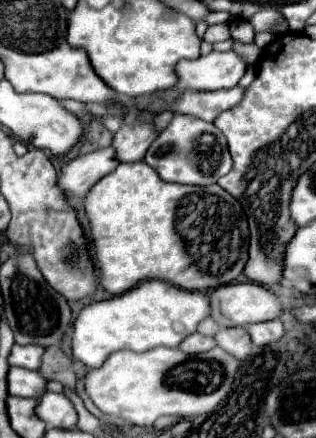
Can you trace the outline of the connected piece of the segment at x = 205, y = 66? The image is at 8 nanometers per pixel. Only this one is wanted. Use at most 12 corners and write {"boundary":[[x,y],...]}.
{"boundary":[[234,50],[182,60],[164,94],[234,88],[246,62]]}

